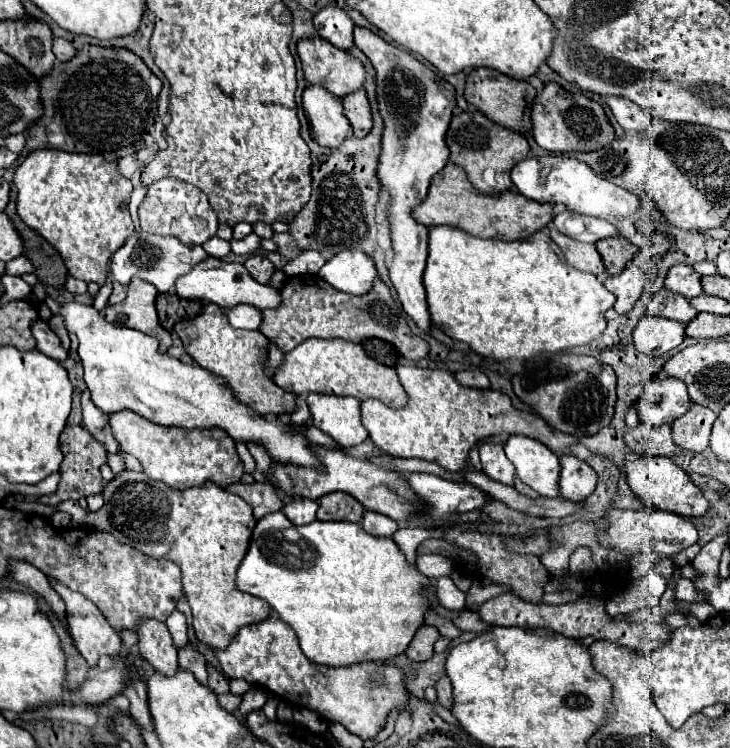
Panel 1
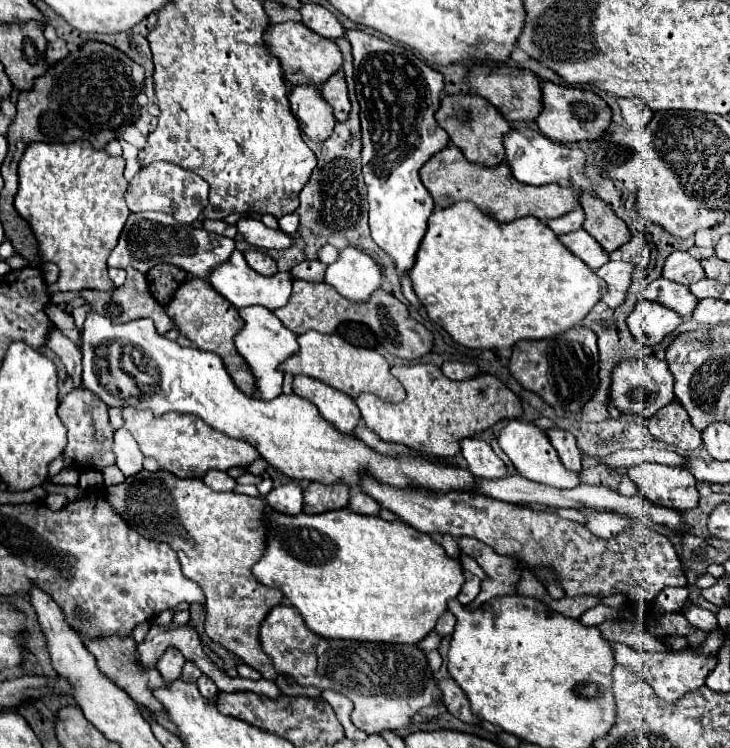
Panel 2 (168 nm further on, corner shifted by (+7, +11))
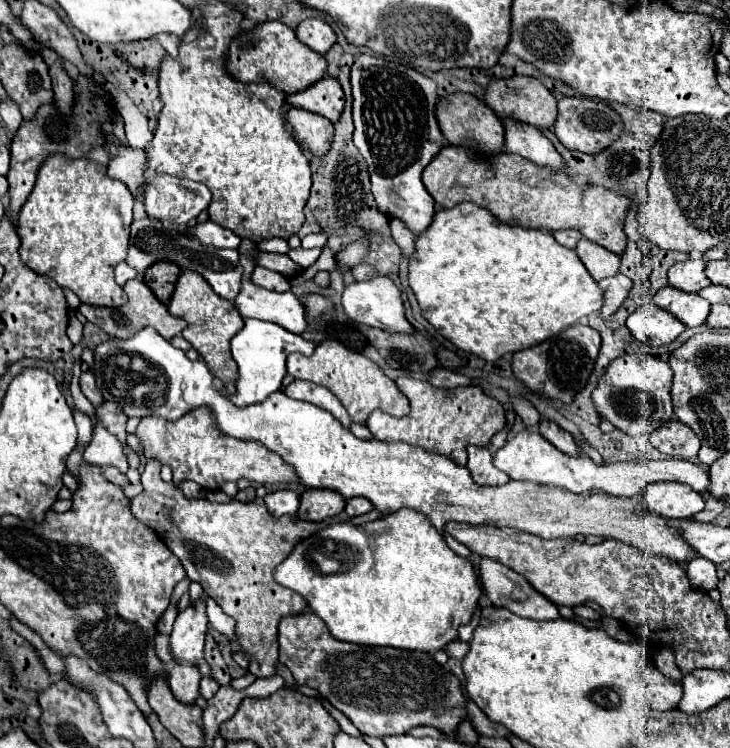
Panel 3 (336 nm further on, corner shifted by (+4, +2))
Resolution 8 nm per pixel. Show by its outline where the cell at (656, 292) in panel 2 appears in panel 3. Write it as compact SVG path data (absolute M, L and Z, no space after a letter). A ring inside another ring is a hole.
M666 286L658 290L654 296L654 304L660 308L666 308L670 314L674 314L680 322L684 322L688 328L702 326L710 312L710 302L700 298L698 294L688 294L678 288Z

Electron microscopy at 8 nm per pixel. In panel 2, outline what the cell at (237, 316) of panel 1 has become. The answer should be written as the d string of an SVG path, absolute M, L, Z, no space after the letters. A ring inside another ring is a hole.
M243 307L239 309L241 319L247 323L247 329L243 329L235 337L235 347L239 355L247 361L251 367L255 379L257 379L257 389L261 399L275 399L281 393L283 385L283 373L279 371L279 363L289 359L293 353L297 353L297 335L291 333L283 323L277 321L277 317L263 307Z

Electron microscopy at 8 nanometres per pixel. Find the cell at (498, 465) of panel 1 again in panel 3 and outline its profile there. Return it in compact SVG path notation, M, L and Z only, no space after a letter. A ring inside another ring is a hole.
M468 446L468 464L466 464L466 468L470 470L472 480L480 486L500 486L500 484L506 484L510 480L504 472L500 472L492 464L492 454L490 454L488 448Z

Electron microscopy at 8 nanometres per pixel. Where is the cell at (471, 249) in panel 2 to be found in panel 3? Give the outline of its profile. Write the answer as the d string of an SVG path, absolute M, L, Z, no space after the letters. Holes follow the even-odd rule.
M462 202L462 204L456 204L450 210L438 210L434 214L432 224L422 234L416 236L416 250L414 250L414 258L408 258L408 272L410 272L408 274L410 288L414 290L414 294L418 298L418 304L422 308L424 318L444 338L448 338L454 346L458 346L460 350L466 350L470 354L476 354L484 360L490 360L490 362L502 358L504 354L512 354L512 352L536 346L536 344L560 334L568 326L576 324L580 318L584 318L592 312L598 312L602 308L602 292L600 292L598 284L594 282L594 278L584 268L584 264L580 262L580 258L576 256L574 250L558 244L550 232L542 232L542 230L534 230L534 228L522 228L522 226L508 226L508 224L500 222L494 214L490 214L488 210L484 210L484 208L480 208L478 204L472 204L472 202Z

